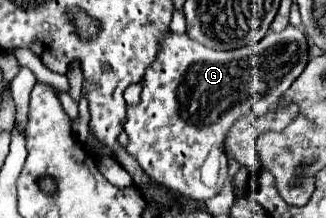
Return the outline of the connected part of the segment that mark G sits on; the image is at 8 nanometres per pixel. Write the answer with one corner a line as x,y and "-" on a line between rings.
288,24
282,32
268,32
260,42
256,44
248,44
248,46
242,46
242,48
236,48
236,50
228,50
228,52
222,52
222,50
210,50
210,48
204,48
200,46
198,42
190,40
186,34
176,34
172,30
164,32
160,42
158,42
158,54
154,58
154,62
146,68
144,72
144,88
142,88
142,94
140,94
140,102
134,104
134,106
128,106
126,108
126,122
124,122
124,132
128,134
128,154
132,154
132,158
136,158
136,162
140,164
140,168
146,170
146,174
150,178
154,178
156,182
168,186
170,190
174,190
176,194
182,194
186,198
192,198
192,200
198,200
198,202
206,202
208,198
216,196
222,186
228,182
228,162
226,162
226,154
224,154
224,134
228,132
228,126
232,126
232,122
236,118
240,118
240,114
266,114
268,110
272,110
276,106
276,102
280,100
280,96
290,88
290,84
302,74
304,66
308,64
308,38
304,34
304,30
300,26
292,26

